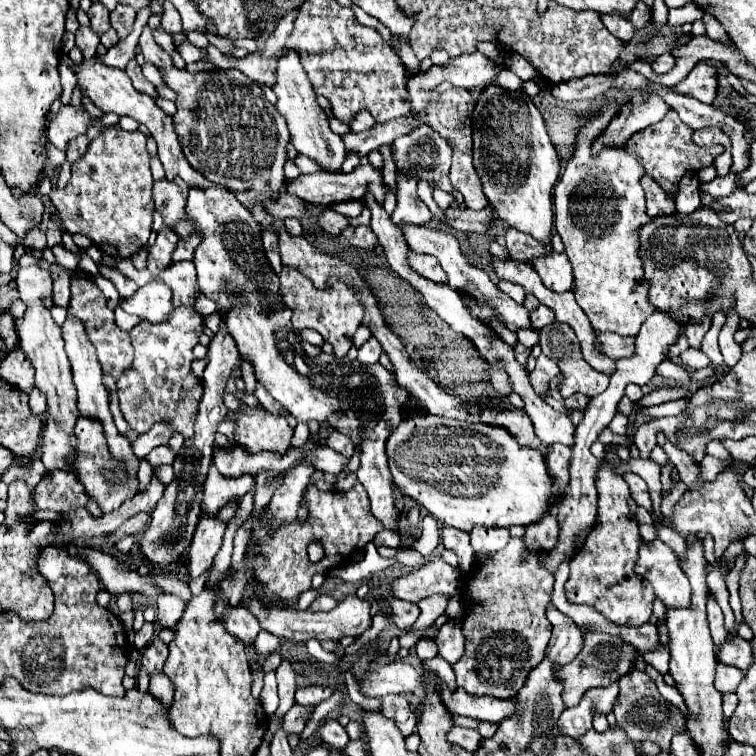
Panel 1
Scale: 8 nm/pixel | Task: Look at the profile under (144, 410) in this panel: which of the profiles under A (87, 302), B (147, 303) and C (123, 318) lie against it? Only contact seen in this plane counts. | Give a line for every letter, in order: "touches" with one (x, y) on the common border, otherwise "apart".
A: touches (133, 355)
B: touches (158, 322)
C: touches (135, 325)

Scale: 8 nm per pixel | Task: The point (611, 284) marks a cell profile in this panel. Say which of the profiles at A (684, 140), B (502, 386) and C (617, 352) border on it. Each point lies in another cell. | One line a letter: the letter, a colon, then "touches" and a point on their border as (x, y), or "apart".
A: touches (637, 156)
B: apart
C: touches (616, 332)

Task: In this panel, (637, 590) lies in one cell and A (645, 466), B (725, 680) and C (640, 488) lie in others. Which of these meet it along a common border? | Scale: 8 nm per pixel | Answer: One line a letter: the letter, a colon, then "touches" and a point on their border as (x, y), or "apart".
A: touches (616, 469)
B: apart
C: touches (629, 490)

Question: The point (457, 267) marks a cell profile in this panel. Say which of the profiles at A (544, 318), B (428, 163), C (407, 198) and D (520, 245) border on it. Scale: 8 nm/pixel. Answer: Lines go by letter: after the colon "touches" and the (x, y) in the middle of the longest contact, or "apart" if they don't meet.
A: touches (530, 320)
B: apart
C: touches (412, 224)
D: apart

